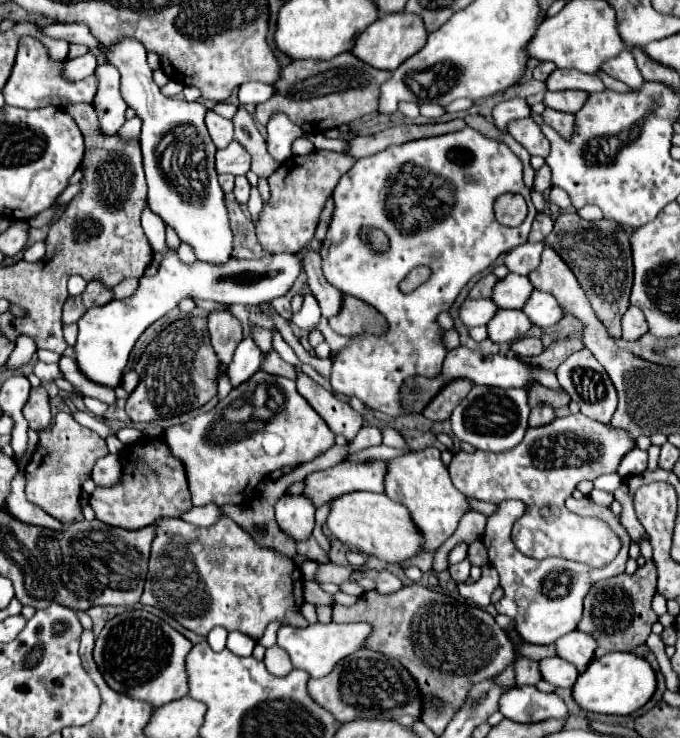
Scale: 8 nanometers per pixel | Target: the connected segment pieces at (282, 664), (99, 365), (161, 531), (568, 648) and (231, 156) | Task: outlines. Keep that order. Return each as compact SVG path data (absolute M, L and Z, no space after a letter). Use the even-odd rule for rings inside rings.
M278 645L266 649L264 665L266 665L266 669L268 669L272 675L276 675L276 677L284 677L284 675L288 675L288 673L294 669L292 663L290 663L290 659L288 659L288 653L286 653L284 649L280 649Z
M148 207L142 213L142 227L154 251L162 251L166 257L160 263L160 269L154 277L140 277L138 289L128 299L112 299L104 307L92 307L80 317L78 343L74 347L76 361L80 371L106 387L118 387L122 379L122 369L128 363L128 355L136 343L136 339L144 333L148 325L156 319L164 317L174 305L178 305L184 297L200 297L216 303L242 303L242 305L260 305L272 301L276 297L286 295L292 283L300 275L302 264L296 254L271 254L264 259L238 261L230 259L226 265L208 265L208 263L192 263L184 265L176 257L176 251L168 251L164 243L164 223L158 219Z
M220 517L212 527L194 527L180 519L156 519L156 539L152 541L148 579L144 585L142 605L158 607L168 613L188 631L208 635L212 627L220 625L226 631L240 631L250 639L258 641L270 621L284 621L292 627L306 627L308 621L300 613L302 597L302 573L294 561L280 551L258 545L248 531L238 527L232 519Z
M572 631L564 637L560 637L556 641L556 651L562 659L570 661L572 665L576 665L578 673L584 673L588 663L594 657L594 649L596 649L596 641L592 635L582 633L582 631Z
M230 143L216 151L216 171L230 175L246 175L250 171L250 155L240 143Z

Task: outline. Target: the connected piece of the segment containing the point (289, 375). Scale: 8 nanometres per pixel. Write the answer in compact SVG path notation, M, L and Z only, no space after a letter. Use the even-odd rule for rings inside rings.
M270 351L270 353L264 355L262 369L270 375L280 375L280 377L286 377L286 379L292 379L292 381L296 379L296 369L292 365L288 365L286 361L282 361L276 351Z

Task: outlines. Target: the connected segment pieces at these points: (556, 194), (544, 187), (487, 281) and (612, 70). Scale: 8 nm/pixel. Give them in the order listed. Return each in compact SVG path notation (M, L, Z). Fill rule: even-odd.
M554 187L554 189L550 191L550 203L556 203L556 205L560 205L564 211L572 207L570 195L568 195L564 189L560 189L560 187Z
M544 165L542 169L538 169L536 179L534 179L534 187L536 187L536 191L540 191L540 193L544 193L544 191L548 191L548 189L552 187L552 181L550 181L550 167L548 167L548 165Z
M488 273L484 275L468 293L468 297L472 299L478 299L478 297L490 297L492 295L492 287L498 283L498 277L494 273Z
M626 49L616 59L608 59L608 63L604 63L602 71L608 73L610 77L614 77L614 79L624 81L632 89L638 89L644 83L644 77L640 75L640 71L638 71L638 67L634 63L632 53L626 51Z

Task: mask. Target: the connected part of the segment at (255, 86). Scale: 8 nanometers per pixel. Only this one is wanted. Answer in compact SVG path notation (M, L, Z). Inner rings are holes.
M246 83L238 91L238 99L242 105L258 105L260 101L268 101L274 95L274 85L264 85L264 83Z

